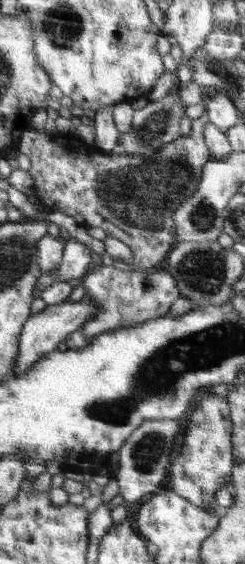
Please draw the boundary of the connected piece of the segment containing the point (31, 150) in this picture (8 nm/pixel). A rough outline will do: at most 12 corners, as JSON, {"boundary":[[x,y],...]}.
{"boundary":[[207,115],[151,155],[34,129],[33,192],[152,269],[212,159]]}

